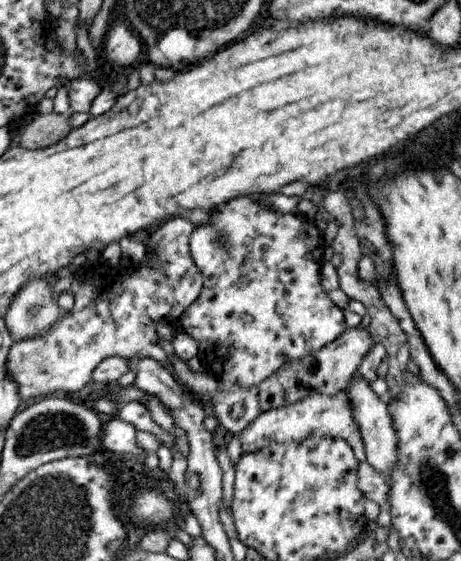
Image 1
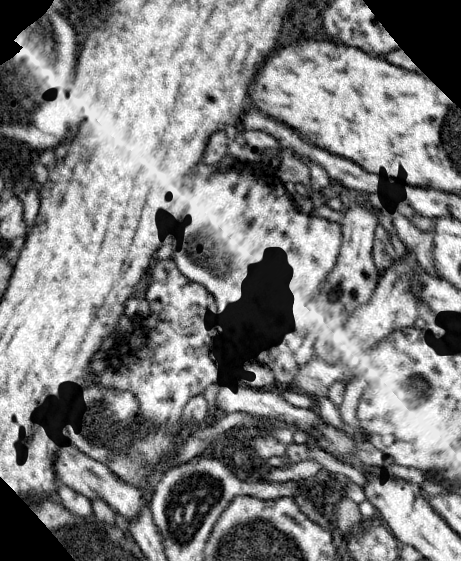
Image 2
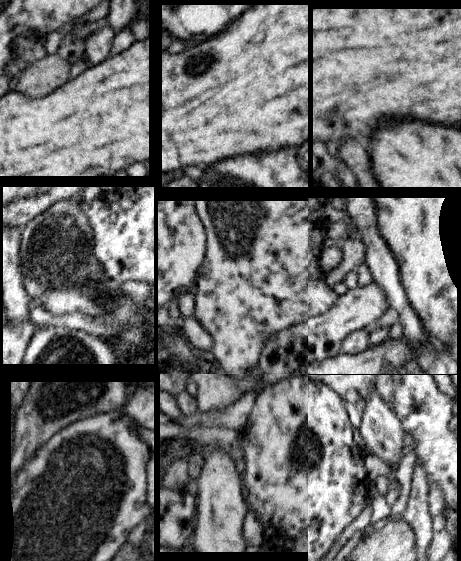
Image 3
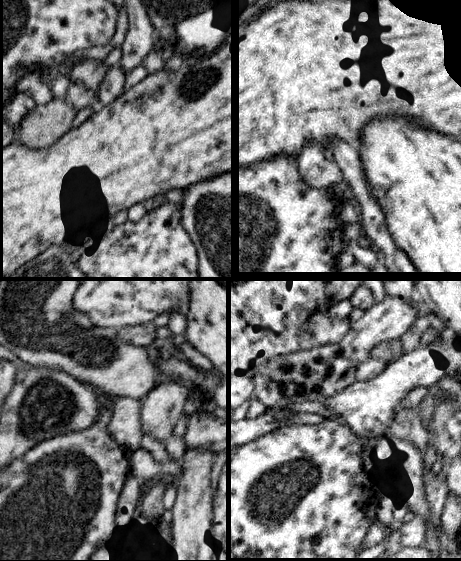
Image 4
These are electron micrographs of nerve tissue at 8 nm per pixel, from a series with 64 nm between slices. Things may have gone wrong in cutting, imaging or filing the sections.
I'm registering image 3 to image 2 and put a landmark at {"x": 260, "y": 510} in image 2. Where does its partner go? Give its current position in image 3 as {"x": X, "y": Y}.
{"x": 118, "y": 442}

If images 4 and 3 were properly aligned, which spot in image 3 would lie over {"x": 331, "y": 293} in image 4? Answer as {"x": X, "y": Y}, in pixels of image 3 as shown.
{"x": 319, "y": 269}

